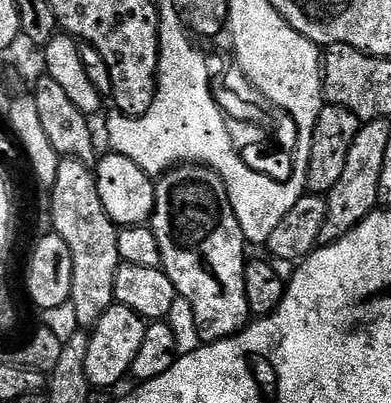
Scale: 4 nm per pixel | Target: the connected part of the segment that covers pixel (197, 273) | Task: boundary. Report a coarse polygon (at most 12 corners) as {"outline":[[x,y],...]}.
{"outline":[[210,166],[160,175],[151,229],[202,343],[251,318],[247,239]]}

